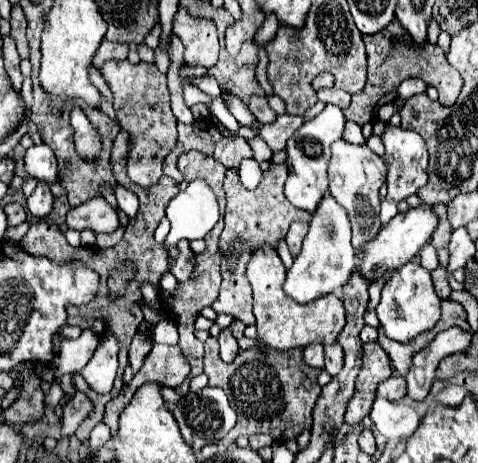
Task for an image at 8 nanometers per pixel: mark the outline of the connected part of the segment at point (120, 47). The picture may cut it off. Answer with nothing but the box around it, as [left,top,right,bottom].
[94,40,128,70]

